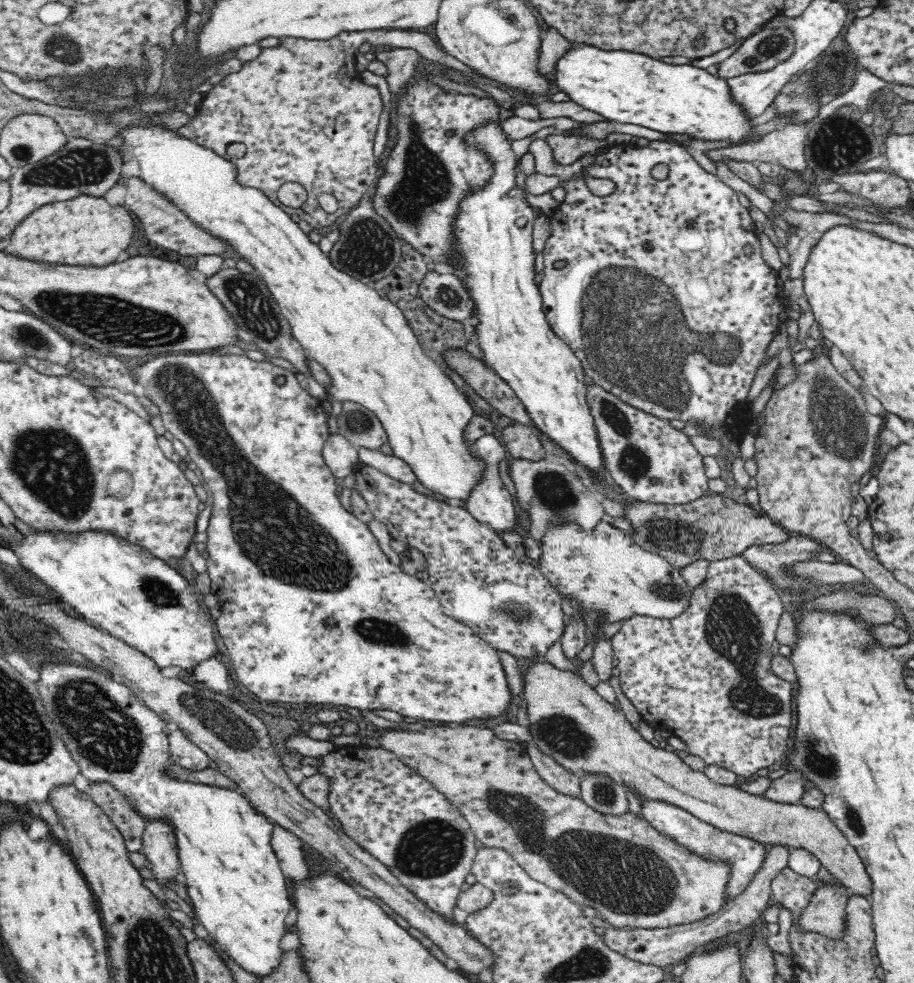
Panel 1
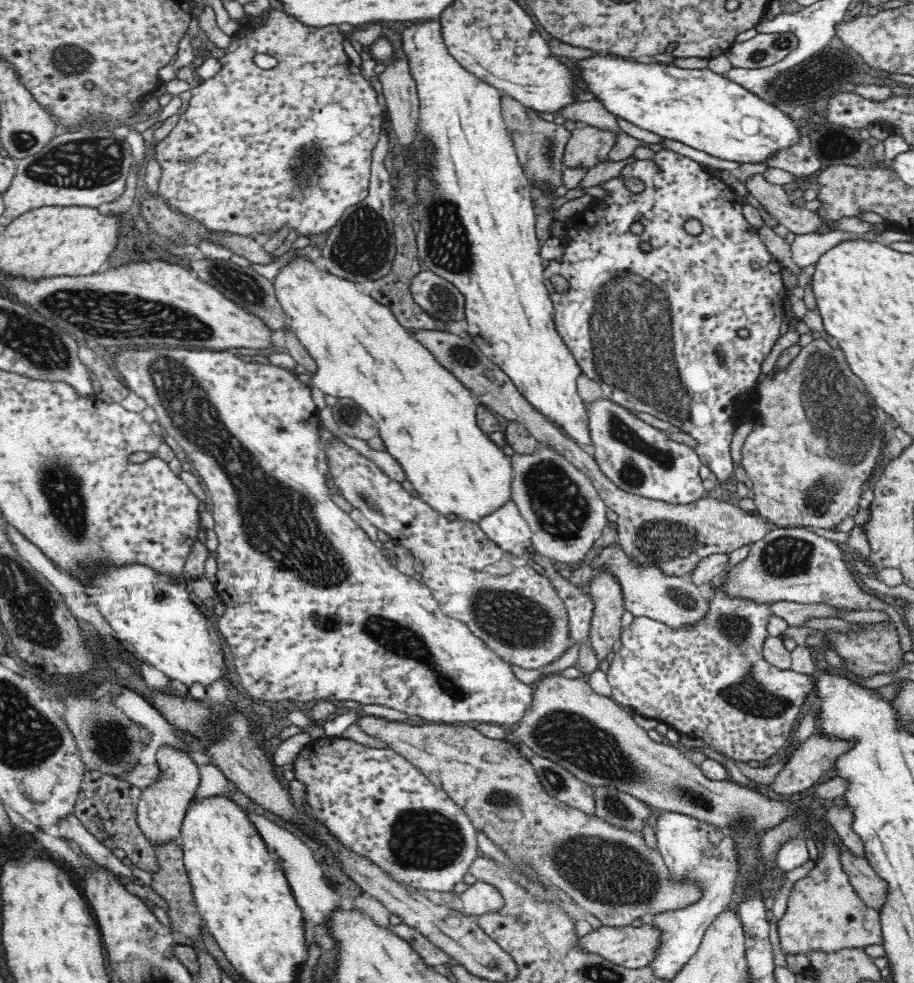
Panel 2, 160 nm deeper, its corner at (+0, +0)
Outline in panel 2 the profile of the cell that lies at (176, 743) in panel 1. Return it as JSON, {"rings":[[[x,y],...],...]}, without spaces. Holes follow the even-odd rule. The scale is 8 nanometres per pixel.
{"rings":[[[162,745],[155,756],[158,781],[143,789],[137,806],[137,823],[152,843],[180,840],[182,823],[188,807],[194,801],[200,780],[198,765],[189,754],[179,752],[170,745]]]}

